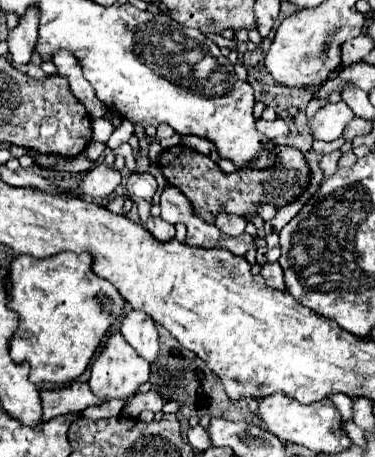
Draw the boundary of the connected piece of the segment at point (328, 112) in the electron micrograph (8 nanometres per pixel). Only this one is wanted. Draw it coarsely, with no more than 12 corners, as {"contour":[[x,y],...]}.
{"contour":[[326,104],[308,124],[314,138],[336,140],[354,112]]}

